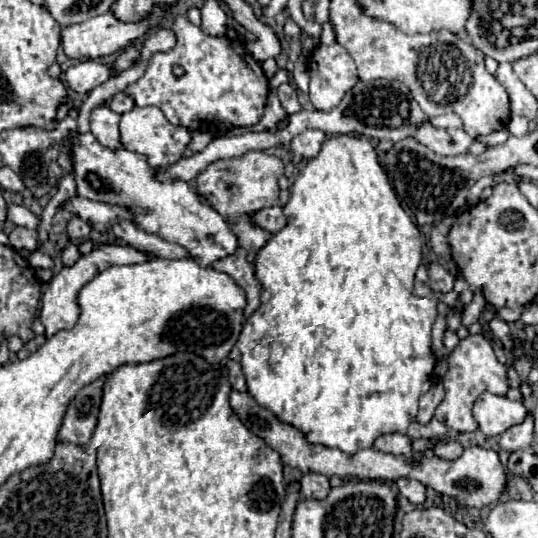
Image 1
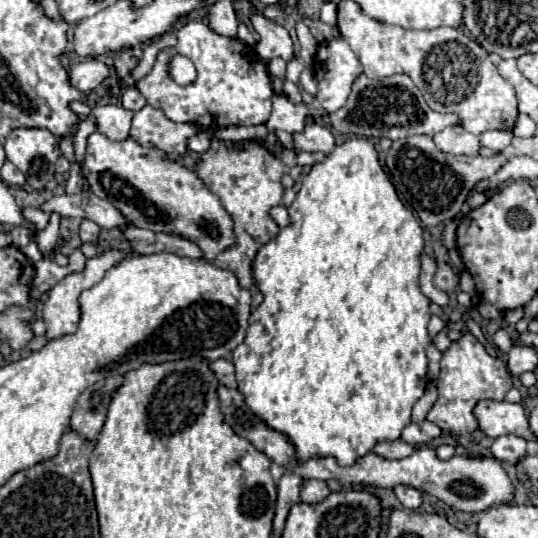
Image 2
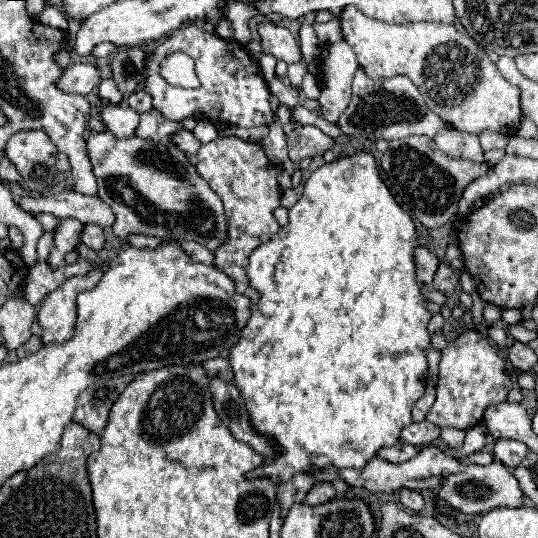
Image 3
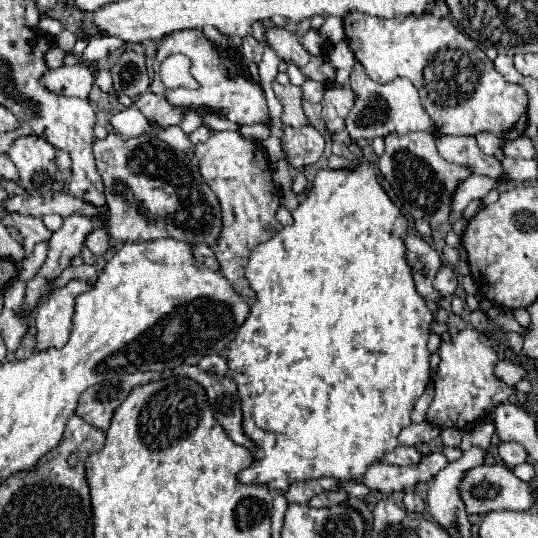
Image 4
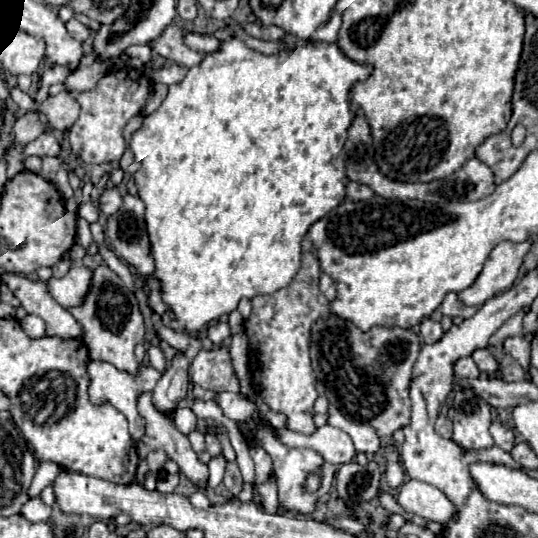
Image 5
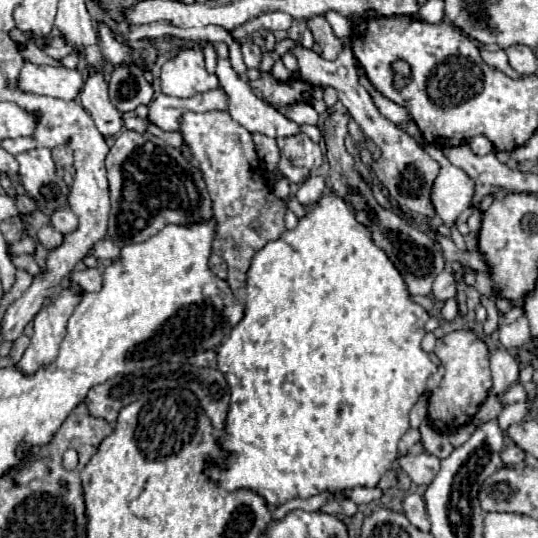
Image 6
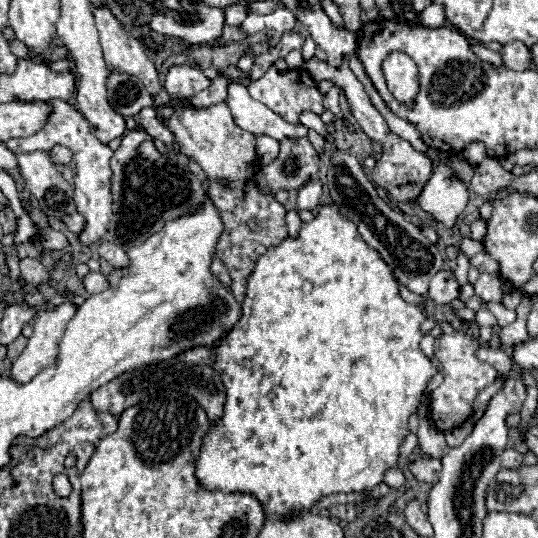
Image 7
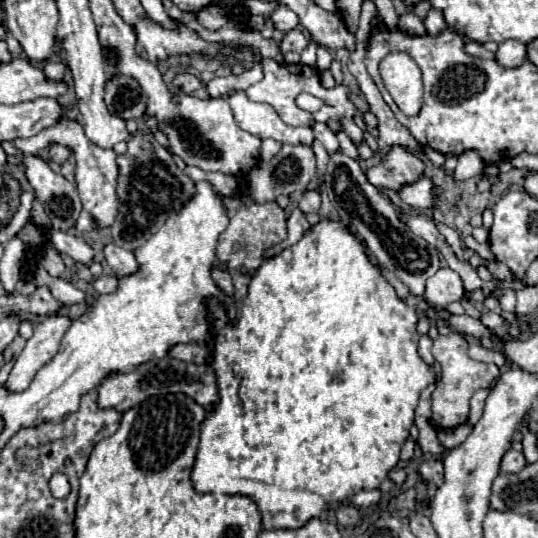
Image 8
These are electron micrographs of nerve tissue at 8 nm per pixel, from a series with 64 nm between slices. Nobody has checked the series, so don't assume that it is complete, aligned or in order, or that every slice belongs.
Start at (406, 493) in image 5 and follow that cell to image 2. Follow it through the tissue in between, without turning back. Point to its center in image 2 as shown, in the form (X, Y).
(87, 75)

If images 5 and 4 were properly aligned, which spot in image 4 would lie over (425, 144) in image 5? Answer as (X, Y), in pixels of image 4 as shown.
(157, 425)

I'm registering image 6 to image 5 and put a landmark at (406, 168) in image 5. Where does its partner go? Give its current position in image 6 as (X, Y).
(169, 397)

